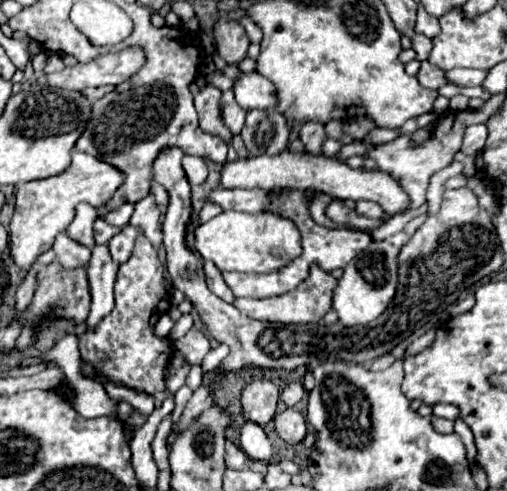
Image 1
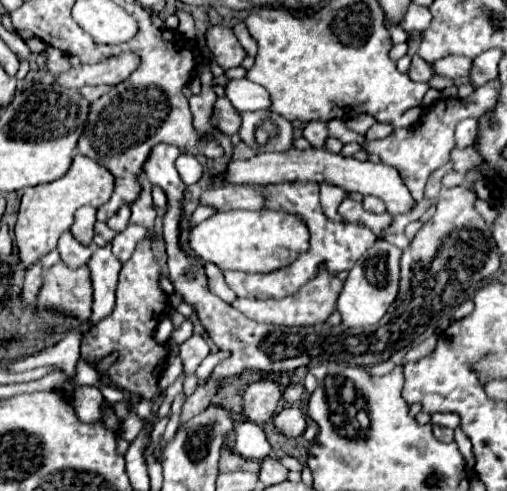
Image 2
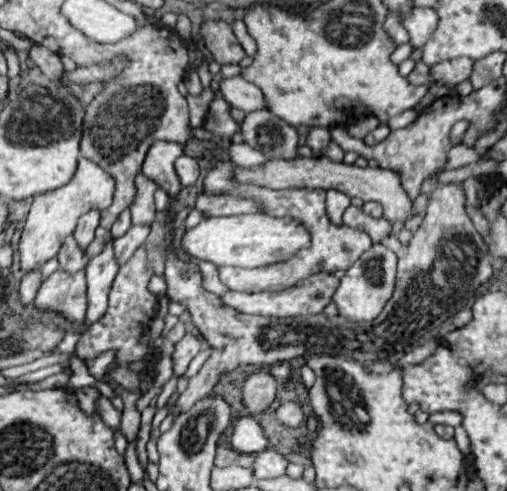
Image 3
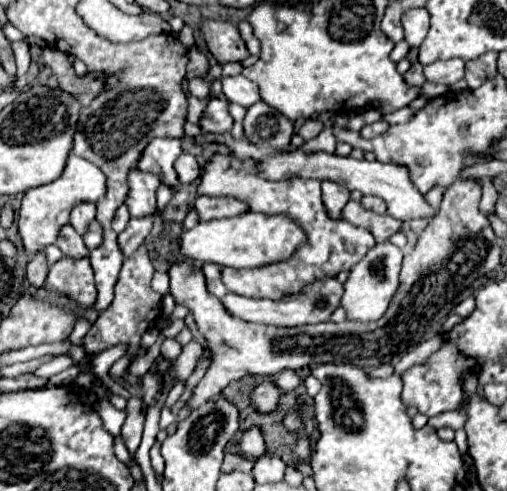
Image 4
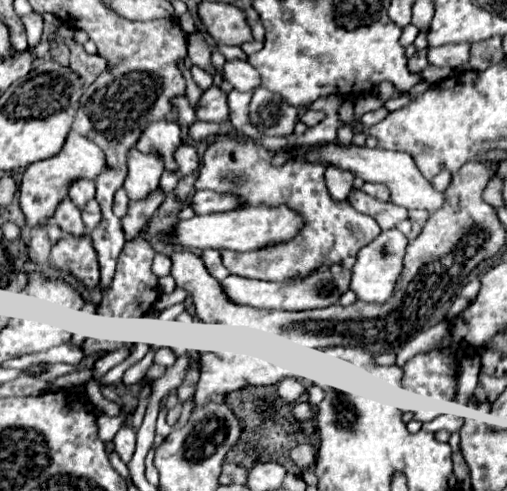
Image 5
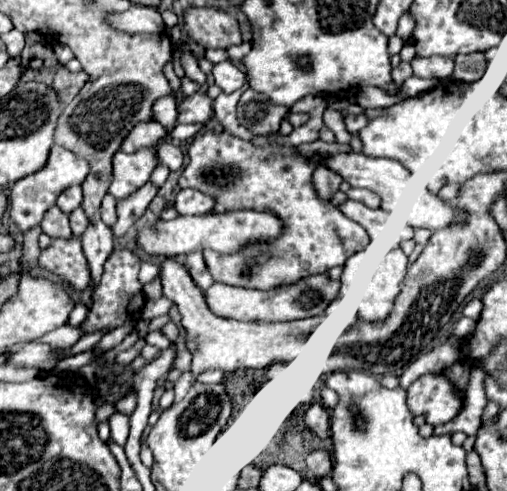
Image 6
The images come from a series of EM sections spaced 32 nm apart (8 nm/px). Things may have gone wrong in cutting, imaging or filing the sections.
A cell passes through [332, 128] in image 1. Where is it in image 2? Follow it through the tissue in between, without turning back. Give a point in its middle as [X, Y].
[417, 152]

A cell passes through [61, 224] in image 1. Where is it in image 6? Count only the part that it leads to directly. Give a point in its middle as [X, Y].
[33, 196]

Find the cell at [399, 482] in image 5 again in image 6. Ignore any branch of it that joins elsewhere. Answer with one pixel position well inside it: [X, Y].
[411, 489]

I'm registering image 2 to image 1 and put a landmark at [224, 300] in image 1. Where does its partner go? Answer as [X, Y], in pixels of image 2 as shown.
[226, 302]

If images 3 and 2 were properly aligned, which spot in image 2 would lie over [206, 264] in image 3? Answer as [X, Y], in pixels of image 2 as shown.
[210, 266]

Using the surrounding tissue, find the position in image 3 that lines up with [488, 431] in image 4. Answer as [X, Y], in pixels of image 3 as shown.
[488, 429]

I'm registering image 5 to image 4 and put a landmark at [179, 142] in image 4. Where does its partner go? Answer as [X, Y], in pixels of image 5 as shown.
[180, 131]

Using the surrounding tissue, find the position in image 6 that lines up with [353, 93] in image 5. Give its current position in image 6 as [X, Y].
[338, 97]

